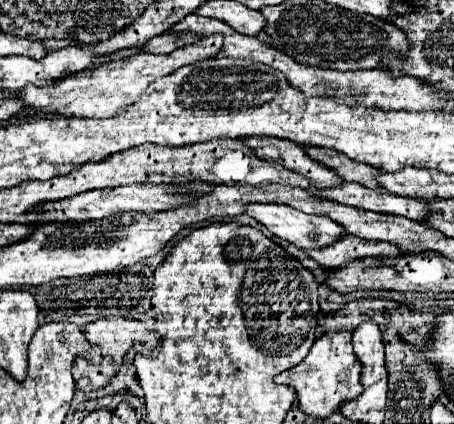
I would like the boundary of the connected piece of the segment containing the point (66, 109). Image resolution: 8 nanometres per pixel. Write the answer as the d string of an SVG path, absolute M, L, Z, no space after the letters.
M213 34L213 36L201 38L195 44L177 48L175 52L165 56L139 52L125 60L111 62L109 66L103 64L95 70L87 70L85 74L75 74L75 78L69 76L65 80L55 82L53 86L43 86L43 88L27 86L21 92L21 96L29 106L39 108L43 112L57 112L61 116L77 116L77 118L111 118L119 110L127 110L127 106L135 104L139 100L139 94L143 94L143 90L147 90L147 86L157 78L173 74L181 66L199 64L207 58L213 58L219 54L219 48L223 48L223 36Z

